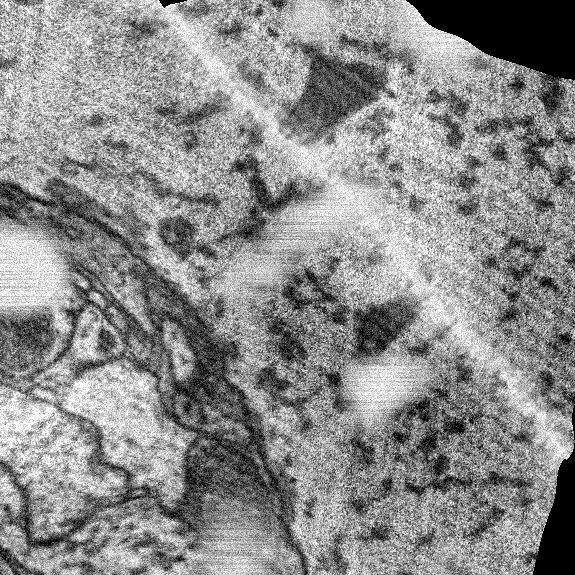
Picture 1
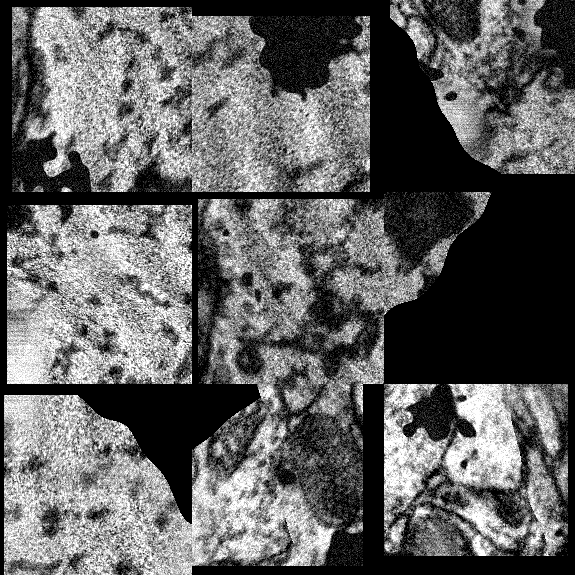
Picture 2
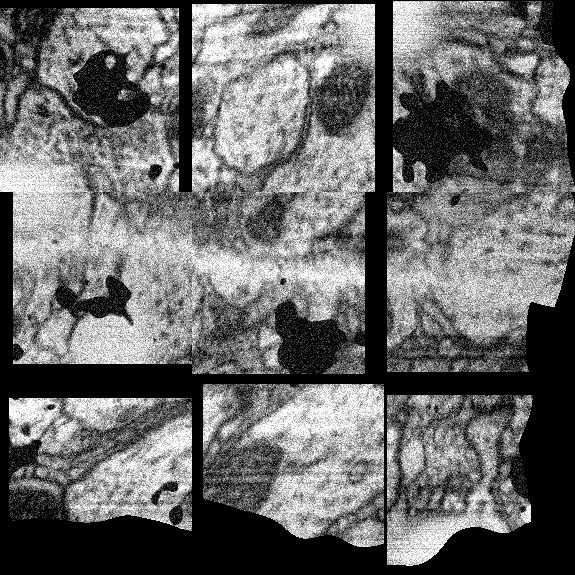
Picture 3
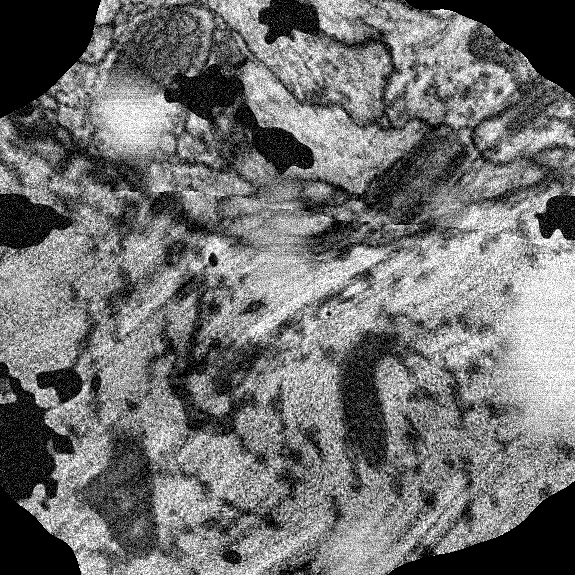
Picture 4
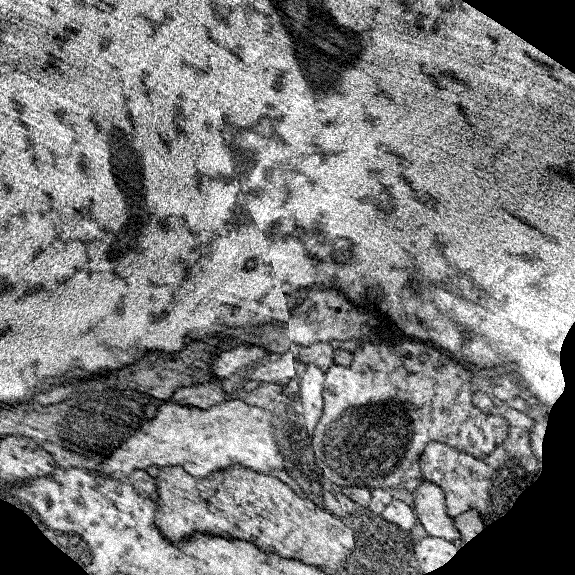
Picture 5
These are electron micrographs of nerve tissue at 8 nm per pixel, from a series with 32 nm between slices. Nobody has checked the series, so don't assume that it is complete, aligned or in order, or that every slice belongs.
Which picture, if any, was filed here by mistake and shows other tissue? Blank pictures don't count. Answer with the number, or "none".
3

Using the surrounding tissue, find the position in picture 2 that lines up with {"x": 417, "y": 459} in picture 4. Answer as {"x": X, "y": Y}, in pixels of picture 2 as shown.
{"x": 43, "y": 564}

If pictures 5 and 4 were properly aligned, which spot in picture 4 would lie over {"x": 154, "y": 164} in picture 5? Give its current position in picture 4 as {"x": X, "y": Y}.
{"x": 330, "y": 421}

